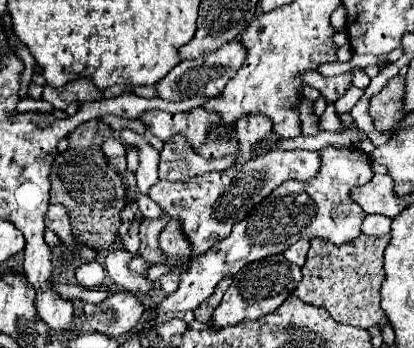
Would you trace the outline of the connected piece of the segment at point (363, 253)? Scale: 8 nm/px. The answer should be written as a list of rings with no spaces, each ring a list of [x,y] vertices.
[[[361,235],[355,241],[345,245],[329,245],[321,239],[311,241],[311,249],[307,255],[307,263],[303,265],[303,279],[299,281],[297,289],[293,291],[301,301],[323,307],[327,313],[337,321],[361,329],[369,329],[371,325],[381,325],[387,321],[385,313],[381,311],[381,297],[379,287],[385,279],[383,271],[383,251],[389,245],[391,235],[369,237]]]

